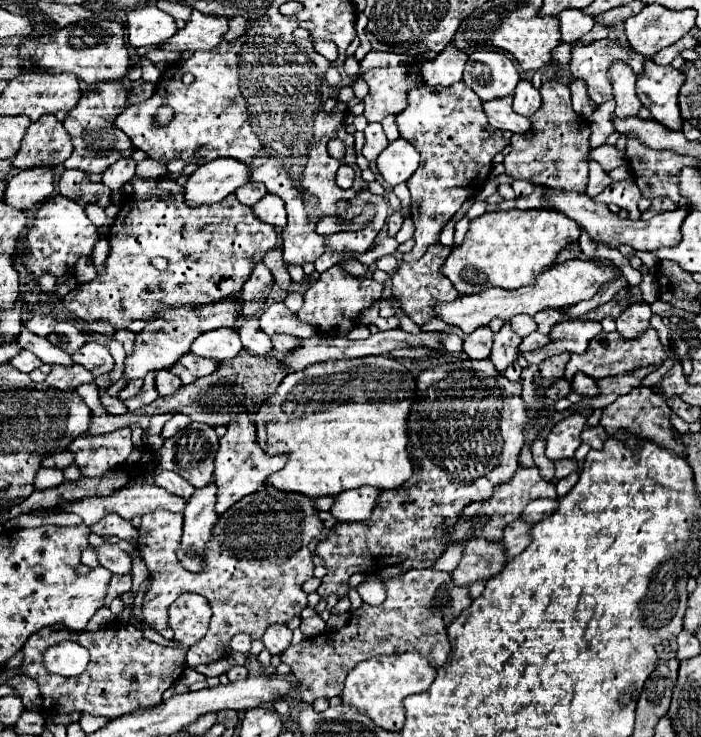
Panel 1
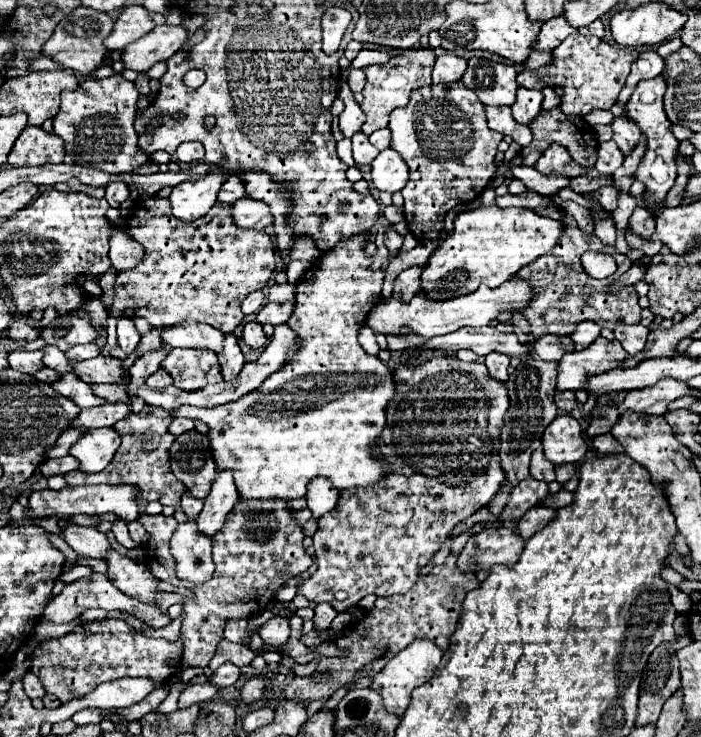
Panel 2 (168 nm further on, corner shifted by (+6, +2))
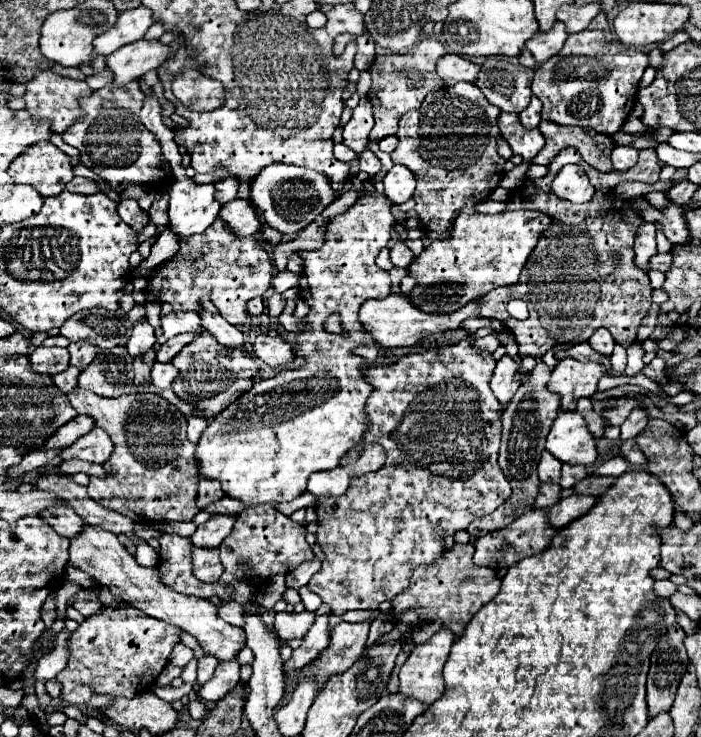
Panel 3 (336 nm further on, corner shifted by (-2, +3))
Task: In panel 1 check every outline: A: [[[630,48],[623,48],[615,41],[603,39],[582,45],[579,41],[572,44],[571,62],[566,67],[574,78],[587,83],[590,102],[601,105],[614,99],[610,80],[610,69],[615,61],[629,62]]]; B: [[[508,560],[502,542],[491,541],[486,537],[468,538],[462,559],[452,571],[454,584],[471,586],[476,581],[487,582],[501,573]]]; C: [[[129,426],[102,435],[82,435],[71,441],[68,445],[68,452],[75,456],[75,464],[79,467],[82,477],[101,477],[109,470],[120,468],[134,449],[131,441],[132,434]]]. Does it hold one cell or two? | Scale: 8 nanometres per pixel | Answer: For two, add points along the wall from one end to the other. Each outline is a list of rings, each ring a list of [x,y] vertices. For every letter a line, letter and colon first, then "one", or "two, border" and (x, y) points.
A: one
B: one
C: one

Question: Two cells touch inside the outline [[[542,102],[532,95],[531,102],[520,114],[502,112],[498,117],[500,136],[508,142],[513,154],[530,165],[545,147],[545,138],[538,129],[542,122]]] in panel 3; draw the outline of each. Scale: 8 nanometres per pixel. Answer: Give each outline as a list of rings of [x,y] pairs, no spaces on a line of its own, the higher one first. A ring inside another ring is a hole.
[[[532,95],[531,102],[527,105],[527,108],[518,114],[519,121],[521,121],[521,124],[525,126],[525,128],[538,128],[540,122],[542,122],[541,112],[541,100]]]
[[[502,112],[498,117],[500,136],[508,142],[513,154],[530,165],[545,147],[545,138],[538,128],[525,128],[517,114]]]

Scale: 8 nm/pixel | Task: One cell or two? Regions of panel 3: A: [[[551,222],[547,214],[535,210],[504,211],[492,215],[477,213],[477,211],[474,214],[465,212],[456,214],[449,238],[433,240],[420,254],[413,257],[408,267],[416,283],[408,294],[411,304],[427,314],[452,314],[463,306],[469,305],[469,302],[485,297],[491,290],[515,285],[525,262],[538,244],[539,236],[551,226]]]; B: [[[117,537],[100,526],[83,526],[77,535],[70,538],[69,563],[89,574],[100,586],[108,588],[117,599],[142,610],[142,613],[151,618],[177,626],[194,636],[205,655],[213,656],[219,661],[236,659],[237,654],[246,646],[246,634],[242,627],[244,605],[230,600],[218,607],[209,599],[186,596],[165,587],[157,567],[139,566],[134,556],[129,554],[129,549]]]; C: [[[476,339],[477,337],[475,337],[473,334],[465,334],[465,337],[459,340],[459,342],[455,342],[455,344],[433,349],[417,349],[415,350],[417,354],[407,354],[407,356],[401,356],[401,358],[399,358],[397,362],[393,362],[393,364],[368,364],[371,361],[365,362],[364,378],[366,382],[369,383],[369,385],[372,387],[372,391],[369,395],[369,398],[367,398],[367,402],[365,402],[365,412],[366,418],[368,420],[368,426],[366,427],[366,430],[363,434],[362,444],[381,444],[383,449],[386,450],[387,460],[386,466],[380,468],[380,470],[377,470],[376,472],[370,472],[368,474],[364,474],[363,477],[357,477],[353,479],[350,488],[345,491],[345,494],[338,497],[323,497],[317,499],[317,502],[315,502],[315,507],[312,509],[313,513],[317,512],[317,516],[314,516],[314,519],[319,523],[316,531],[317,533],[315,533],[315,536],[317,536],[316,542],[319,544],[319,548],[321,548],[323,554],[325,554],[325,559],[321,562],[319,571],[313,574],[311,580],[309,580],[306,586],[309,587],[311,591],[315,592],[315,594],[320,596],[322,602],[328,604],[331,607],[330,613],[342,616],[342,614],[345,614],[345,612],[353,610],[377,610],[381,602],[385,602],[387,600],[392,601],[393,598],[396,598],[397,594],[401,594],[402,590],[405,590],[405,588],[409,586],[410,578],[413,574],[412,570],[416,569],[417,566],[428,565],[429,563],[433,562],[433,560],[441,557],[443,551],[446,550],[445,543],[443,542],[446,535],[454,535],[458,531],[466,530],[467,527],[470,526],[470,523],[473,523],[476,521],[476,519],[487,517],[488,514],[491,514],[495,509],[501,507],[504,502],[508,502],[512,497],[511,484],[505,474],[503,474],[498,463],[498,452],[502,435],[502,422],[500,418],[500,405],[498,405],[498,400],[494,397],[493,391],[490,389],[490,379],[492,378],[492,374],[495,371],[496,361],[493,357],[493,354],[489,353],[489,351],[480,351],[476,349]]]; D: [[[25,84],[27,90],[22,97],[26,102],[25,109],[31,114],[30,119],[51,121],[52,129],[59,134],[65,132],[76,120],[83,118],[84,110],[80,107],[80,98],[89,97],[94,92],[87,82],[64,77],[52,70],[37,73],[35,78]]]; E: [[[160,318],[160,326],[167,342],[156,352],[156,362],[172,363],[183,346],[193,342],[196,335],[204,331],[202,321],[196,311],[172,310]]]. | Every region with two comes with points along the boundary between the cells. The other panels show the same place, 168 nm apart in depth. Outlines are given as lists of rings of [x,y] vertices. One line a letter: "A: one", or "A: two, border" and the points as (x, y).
A: one
B: two, border (218, 607), (217, 613), (223, 619), (242, 627)
C: one
D: one
E: two, border (196, 334), (183, 332), (167, 339)

